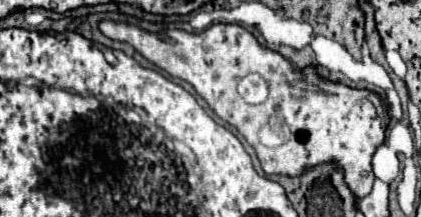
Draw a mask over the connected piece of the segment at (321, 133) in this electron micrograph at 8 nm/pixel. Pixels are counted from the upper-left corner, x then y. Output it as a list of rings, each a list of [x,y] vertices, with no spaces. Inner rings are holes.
[[[101,22],[99,30],[113,40],[129,42],[157,68],[193,84],[197,94],[207,100],[211,110],[227,124],[235,126],[239,134],[255,148],[265,174],[301,176],[313,166],[335,162],[337,168],[343,170],[345,184],[357,200],[361,200],[373,188],[375,174],[371,170],[371,158],[385,142],[385,130],[375,106],[367,100],[367,90],[353,90],[343,84],[321,80],[313,68],[307,68],[305,72],[293,70],[293,66],[281,54],[261,48],[255,36],[251,36],[239,24],[213,24],[201,34],[167,30],[169,42],[157,34],[149,34],[129,24]],[[247,72],[259,72],[269,82],[271,96],[265,104],[251,106],[239,96],[237,82]],[[271,116],[283,118],[291,128],[291,134],[287,134],[287,142],[271,144],[274,148],[267,148],[259,144],[257,132],[269,122]]]

